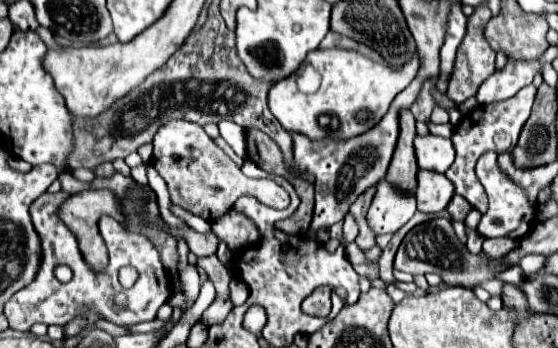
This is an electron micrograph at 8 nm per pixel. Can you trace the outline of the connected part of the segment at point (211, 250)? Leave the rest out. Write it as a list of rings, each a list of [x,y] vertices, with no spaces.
[[[192,228],[186,230],[186,244],[190,246],[190,250],[202,258],[202,256],[210,256],[210,254],[216,254],[216,248],[218,248],[218,236],[210,230],[210,232],[196,232]]]

